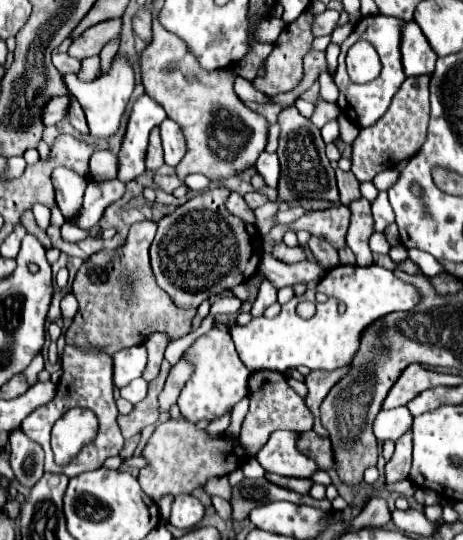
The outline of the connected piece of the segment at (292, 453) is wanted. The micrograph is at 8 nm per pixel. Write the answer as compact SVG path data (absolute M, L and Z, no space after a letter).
M276 431L270 435L268 443L256 453L258 463L272 473L284 477L312 477L318 469L312 459L296 449L298 433Z

